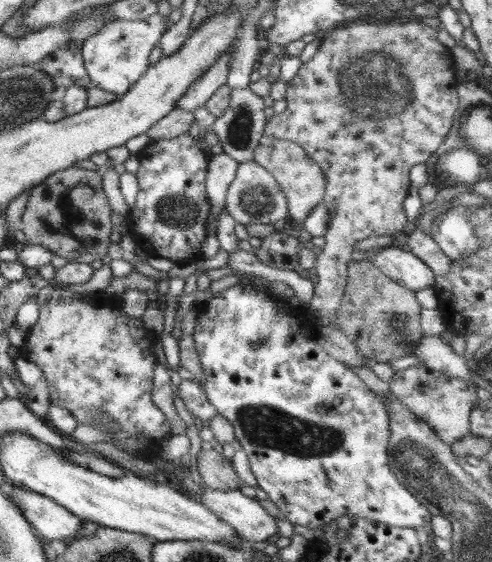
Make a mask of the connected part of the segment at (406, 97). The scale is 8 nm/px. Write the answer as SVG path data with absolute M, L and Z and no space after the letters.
M426 20L412 22L404 22L403 24L391 23L369 23L369 21L343 21L340 27L335 27L321 39L321 45L315 52L313 57L301 64L297 75L288 81L286 84L286 109L279 114L275 114L269 121L266 122L264 127L264 134L267 137L274 137L285 141L292 141L300 145L305 153L324 171L327 181L326 191L322 203L329 211L329 228L323 236L325 246L320 255L316 255L315 271L318 271L317 276L319 280L314 285L314 296L308 303L308 308L312 312L317 322L322 326L330 326L335 318L336 311L340 306L345 286L347 285L347 272L348 265L353 261L352 255L354 253L354 245L356 242L371 236L391 236L396 232L409 230L411 225L405 217L403 211L403 203L409 194L411 188L411 179L414 176L415 169L423 166L429 156L441 145L445 139L447 132L452 128L454 115L458 110L458 93L456 87L458 86L456 72L453 67L453 60L451 59L450 49L441 44L437 39L438 30L432 25L427 25Z

